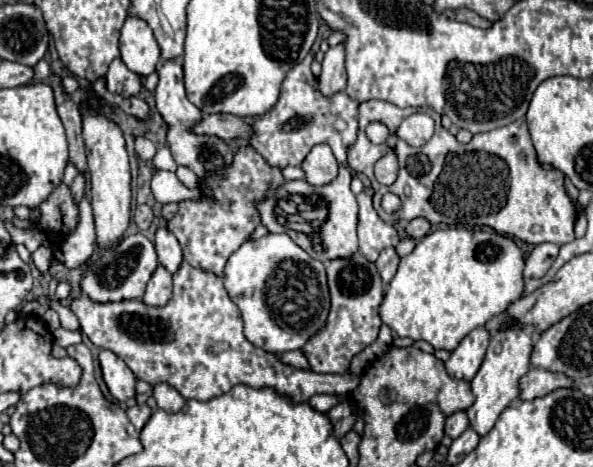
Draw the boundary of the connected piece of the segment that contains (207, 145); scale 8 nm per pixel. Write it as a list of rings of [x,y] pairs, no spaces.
[[[178,58],[166,60],[162,64],[162,68],[158,70],[158,76],[160,76],[160,82],[156,86],[154,98],[156,98],[158,112],[168,122],[168,136],[166,138],[168,138],[168,146],[172,150],[172,156],[174,156],[176,164],[190,168],[202,180],[208,170],[216,170],[216,168],[228,164],[232,160],[232,154],[234,154],[236,148],[226,144],[222,138],[216,138],[216,136],[196,136],[196,134],[190,132],[190,126],[200,120],[202,112],[186,98],[184,82],[182,82],[182,62]]]

